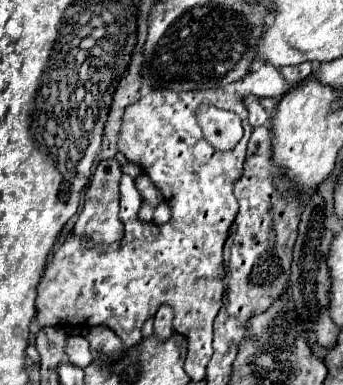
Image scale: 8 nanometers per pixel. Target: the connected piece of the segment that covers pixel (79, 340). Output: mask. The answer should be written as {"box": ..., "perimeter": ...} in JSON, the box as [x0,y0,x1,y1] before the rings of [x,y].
{"box":[64,336,92,368],"perimeter":[[[68,336],[64,350],[68,354],[68,360],[78,368],[86,368],[92,360],[90,346],[88,346],[88,340],[84,336]]]}

